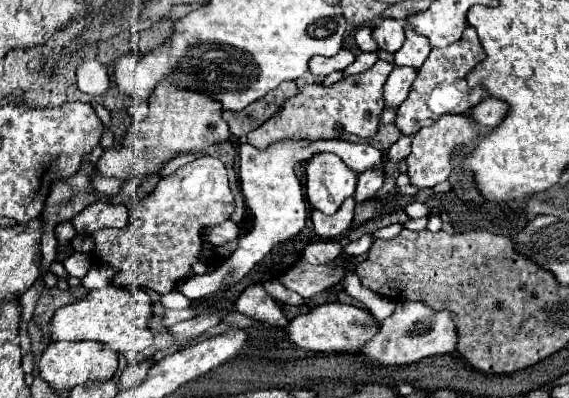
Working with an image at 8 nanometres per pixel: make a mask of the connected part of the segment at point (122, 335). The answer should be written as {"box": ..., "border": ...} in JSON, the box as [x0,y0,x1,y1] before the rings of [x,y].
{"box":[50,287,152,353],"border":[[[104,287],[90,291],[86,299],[60,307],[50,321],[50,341],[98,341],[110,345],[118,353],[142,353],[152,343],[148,321],[152,319],[152,301],[144,291],[128,291],[122,287]]]}

